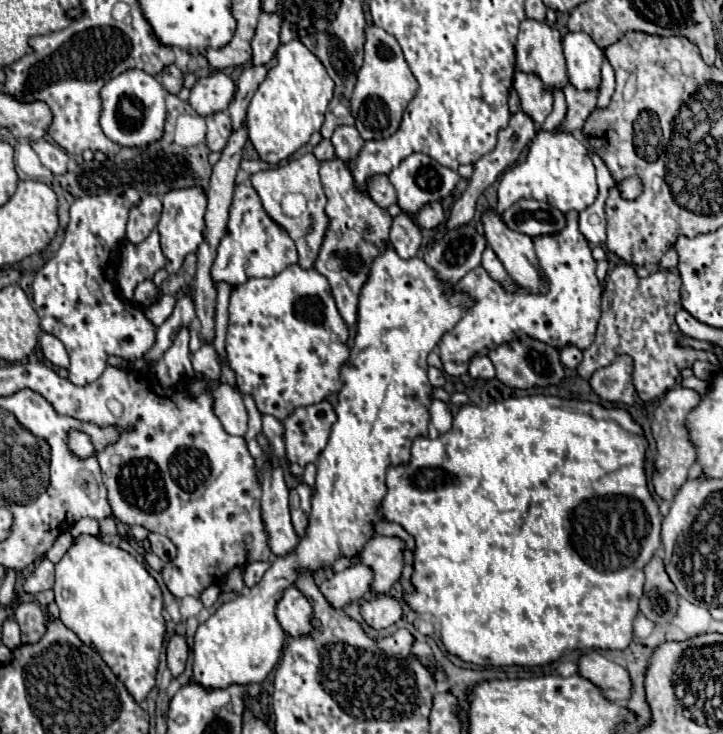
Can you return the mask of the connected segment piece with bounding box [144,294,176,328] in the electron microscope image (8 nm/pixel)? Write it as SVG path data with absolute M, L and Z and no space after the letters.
M160 294L158 300L156 300L150 308L144 310L144 314L146 314L146 318L158 328L158 326L162 326L164 320L172 314L174 304L176 304L176 298L174 298L174 296L170 296L170 294Z

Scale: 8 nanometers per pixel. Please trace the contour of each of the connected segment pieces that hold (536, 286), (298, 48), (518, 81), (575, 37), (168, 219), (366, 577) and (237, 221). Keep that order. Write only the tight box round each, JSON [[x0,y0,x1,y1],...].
[[480,208,544,292],[246,40,334,164],[514,72,554,128],[562,32,604,90],[158,188,206,274],[320,564,372,610],[210,184,298,288]]

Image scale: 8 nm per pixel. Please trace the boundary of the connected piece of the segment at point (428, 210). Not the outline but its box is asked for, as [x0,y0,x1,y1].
[416,202,444,230]

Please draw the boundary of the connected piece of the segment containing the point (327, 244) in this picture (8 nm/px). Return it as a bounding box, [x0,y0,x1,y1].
[314,158,392,326]

